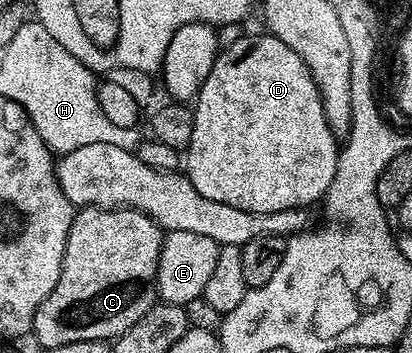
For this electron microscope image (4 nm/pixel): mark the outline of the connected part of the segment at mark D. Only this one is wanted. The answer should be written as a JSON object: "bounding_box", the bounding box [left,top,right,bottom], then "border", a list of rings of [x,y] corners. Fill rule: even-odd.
{"bounding_box":[184,31,340,213],"border":[[[261,31],[255,37],[238,37],[230,46],[223,48],[212,63],[212,71],[208,71],[208,79],[196,90],[198,102],[193,102],[194,122],[192,123],[192,139],[184,151],[184,173],[189,177],[192,187],[204,195],[204,199],[216,199],[216,203],[228,203],[228,207],[240,207],[240,211],[253,213],[271,213],[272,211],[288,211],[289,209],[306,209],[313,201],[321,202],[332,185],[332,179],[338,170],[340,141],[330,129],[325,117],[324,103],[309,67],[286,43]]]}

